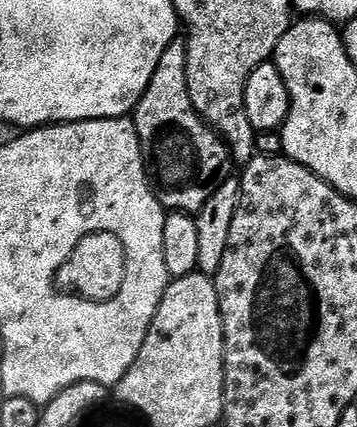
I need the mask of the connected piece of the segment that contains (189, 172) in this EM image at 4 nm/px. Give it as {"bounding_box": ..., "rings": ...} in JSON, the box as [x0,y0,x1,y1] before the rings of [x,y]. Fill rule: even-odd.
{"bounding_box":[134,36,230,212],"rings":[[[177,36],[166,52],[162,52],[162,60],[158,60],[158,68],[134,111],[144,164],[154,172],[150,178],[152,190],[168,212],[200,211],[212,195],[218,179],[225,173],[224,165],[230,162],[228,145],[205,122],[190,100],[187,63],[187,41]]]}

